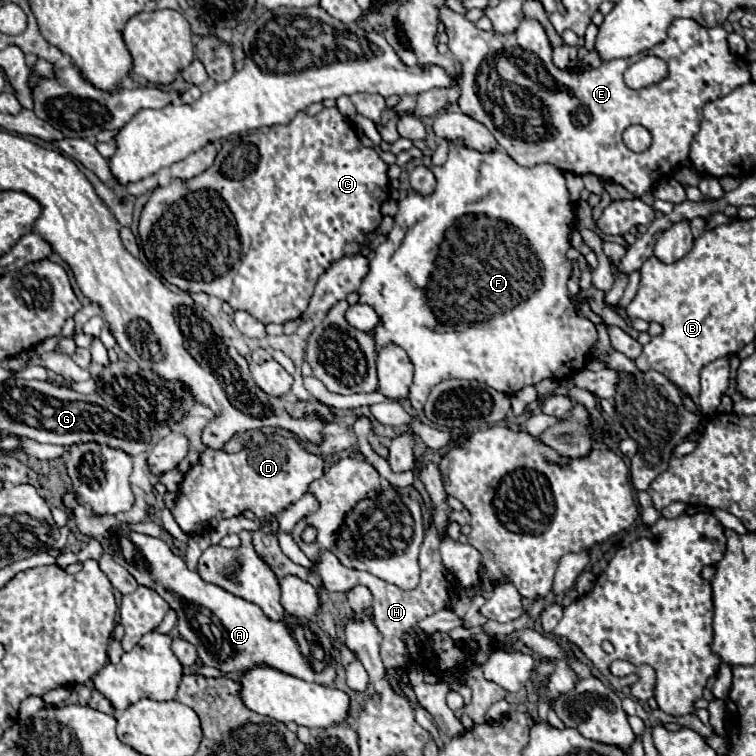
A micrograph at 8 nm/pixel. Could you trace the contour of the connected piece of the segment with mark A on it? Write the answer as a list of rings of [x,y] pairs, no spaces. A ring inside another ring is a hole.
[[[64,492],[62,504],[74,514],[74,522],[84,536],[96,538],[104,554],[112,556],[112,560],[120,566],[128,568],[138,584],[156,588],[156,592],[170,604],[170,608],[176,610],[178,632],[186,642],[196,646],[204,666],[214,666],[230,676],[238,676],[254,666],[270,666],[300,680],[324,686],[330,686],[336,678],[336,658],[332,656],[332,644],[316,622],[290,614],[282,620],[270,620],[256,604],[240,600],[238,596],[224,592],[224,588],[216,588],[214,584],[204,582],[198,572],[188,570],[184,560],[174,554],[162,538],[132,532],[128,524],[118,522],[116,516],[94,514],[88,504],[80,502],[78,494],[74,492]],[[298,628],[308,628],[314,634],[314,646],[320,648],[322,656],[314,654],[312,648],[310,656],[302,654],[300,644],[296,642]]]

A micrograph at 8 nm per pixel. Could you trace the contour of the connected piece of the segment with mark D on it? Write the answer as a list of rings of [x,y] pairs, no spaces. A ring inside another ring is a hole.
[[[252,432],[252,440],[236,454],[228,454],[224,450],[216,452],[210,448],[204,450],[200,454],[198,464],[184,474],[184,480],[180,484],[176,504],[172,508],[172,516],[178,522],[178,526],[186,534],[194,534],[194,532],[200,534],[200,532],[210,532],[220,520],[238,516],[244,510],[252,510],[256,518],[266,520],[266,518],[280,514],[290,504],[298,502],[308,492],[308,486],[324,474],[324,462],[320,456],[304,452],[300,448],[298,440],[286,438],[286,436],[292,436],[292,434],[286,434],[286,432]]]

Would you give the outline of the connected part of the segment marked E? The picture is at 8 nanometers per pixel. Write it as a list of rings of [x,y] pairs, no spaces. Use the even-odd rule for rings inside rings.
[[[442,6],[438,16],[446,26],[448,48],[462,66],[458,82],[460,110],[468,116],[476,116],[476,120],[480,120],[494,134],[496,142],[516,164],[524,168],[552,164],[574,174],[594,174],[602,180],[612,180],[624,186],[636,198],[640,198],[644,192],[650,192],[658,182],[668,180],[676,168],[688,162],[690,142],[700,130],[702,106],[750,82],[748,62],[728,50],[726,30],[722,26],[704,28],[690,18],[674,18],[668,26],[666,40],[642,52],[642,56],[652,54],[662,58],[668,64],[668,76],[648,88],[632,90],[622,78],[632,58],[602,62],[602,66],[596,70],[558,70],[552,62],[550,40],[536,20],[524,18],[514,34],[498,34],[494,30],[478,30],[472,22],[448,6]],[[632,124],[640,124],[652,134],[652,146],[640,154],[628,150],[622,142],[622,132]]]

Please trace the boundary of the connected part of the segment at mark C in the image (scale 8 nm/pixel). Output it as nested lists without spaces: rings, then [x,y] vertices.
[[[324,108],[316,116],[308,116],[306,112],[298,112],[296,118],[286,126],[270,126],[268,130],[254,130],[246,134],[232,136],[230,140],[222,142],[222,150],[218,152],[214,164],[202,172],[200,176],[194,176],[192,180],[180,180],[174,178],[168,186],[154,188],[146,206],[140,214],[138,234],[142,242],[142,250],[150,262],[150,266],[170,284],[178,286],[184,292],[204,292],[208,296],[216,296],[224,302],[228,302],[234,310],[246,310],[256,320],[268,324],[282,324],[290,318],[300,316],[312,298],[314,286],[318,278],[330,268],[330,264],[342,256],[352,256],[362,250],[364,236],[372,230],[376,230],[382,222],[380,206],[388,198],[388,164],[378,156],[374,148],[366,148],[360,144],[354,126],[348,118],[344,118],[338,108]]]

